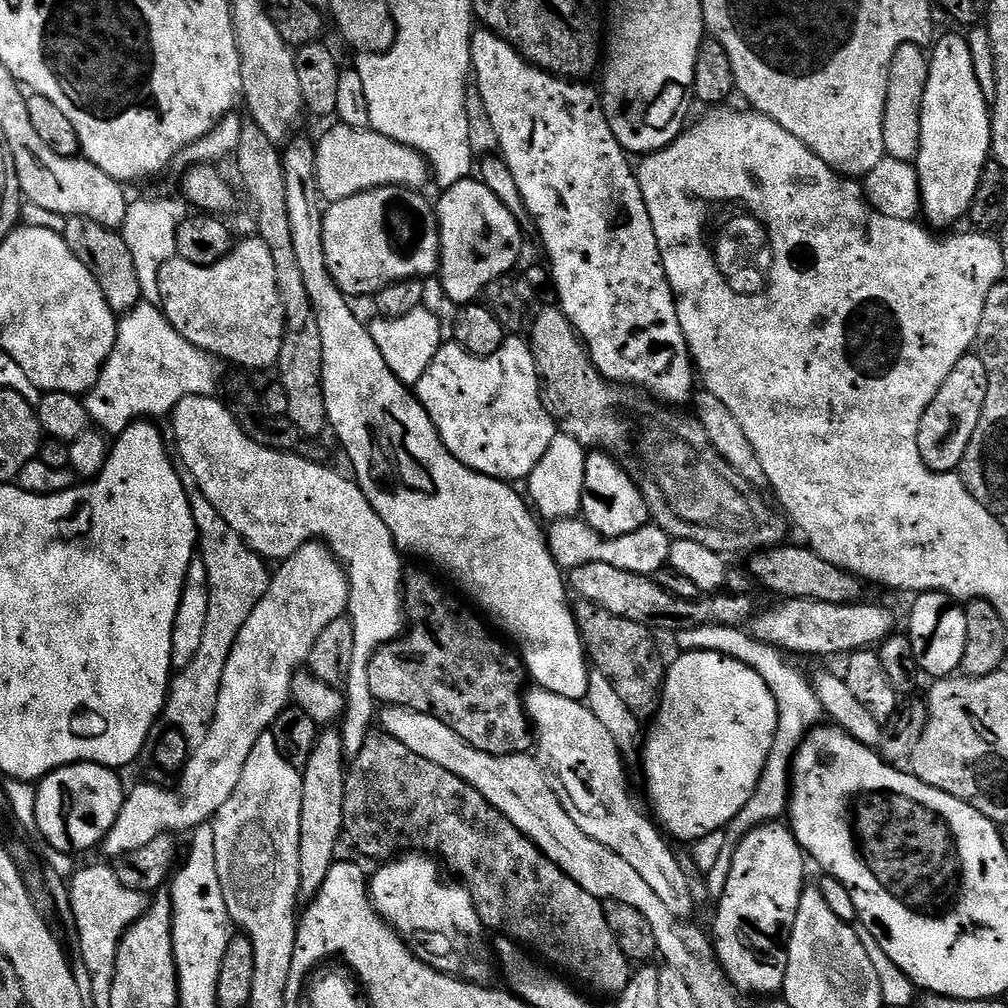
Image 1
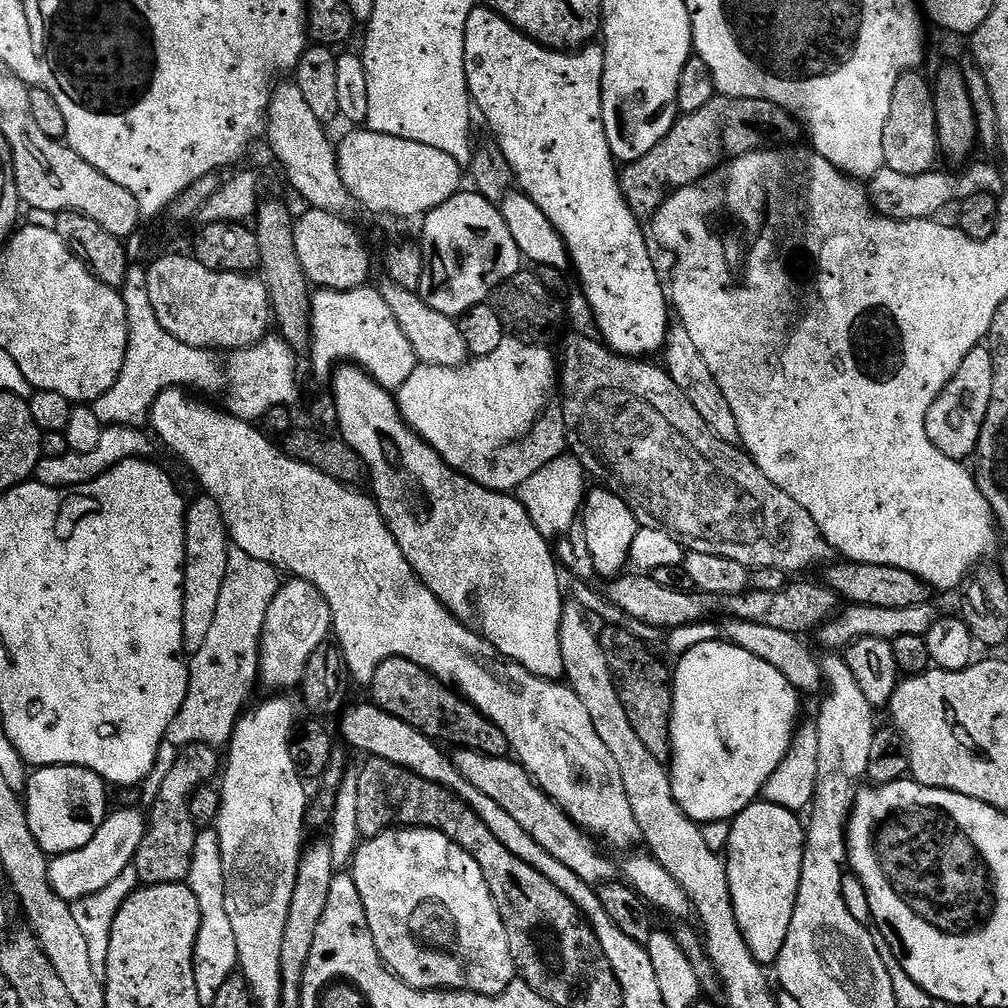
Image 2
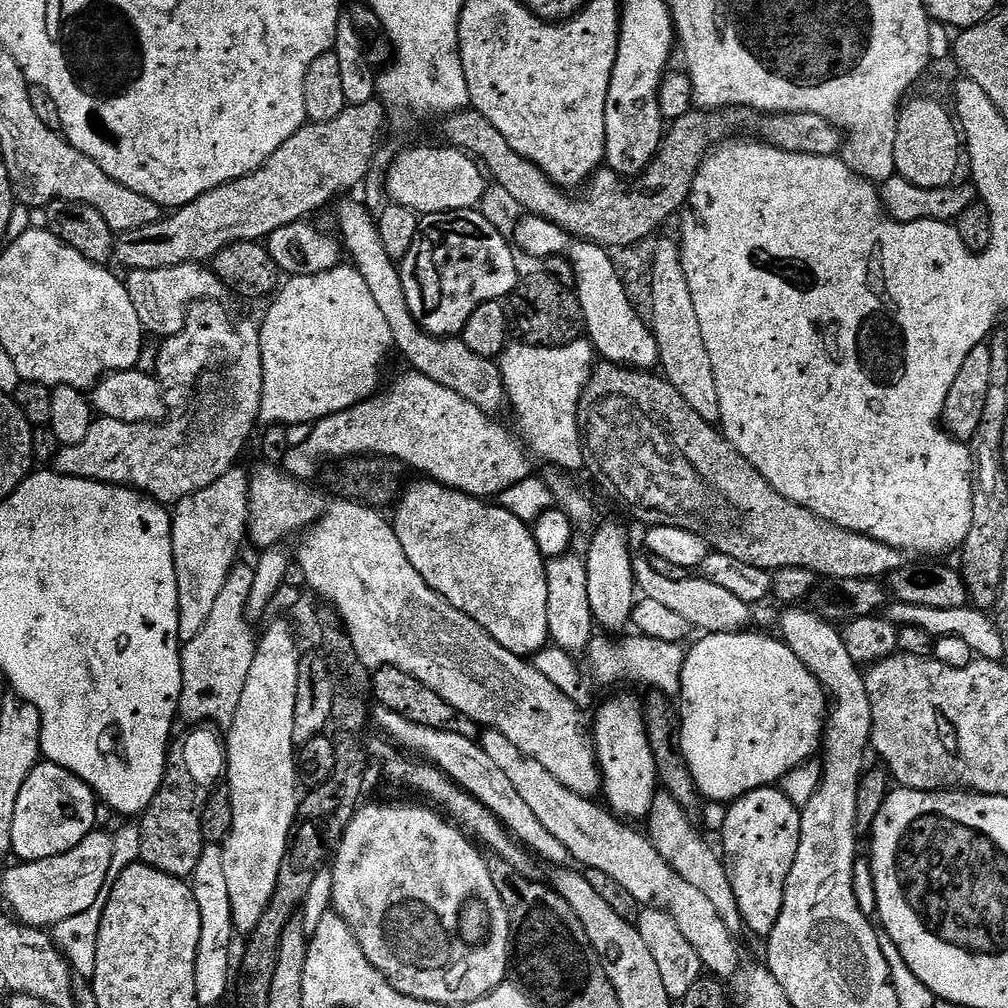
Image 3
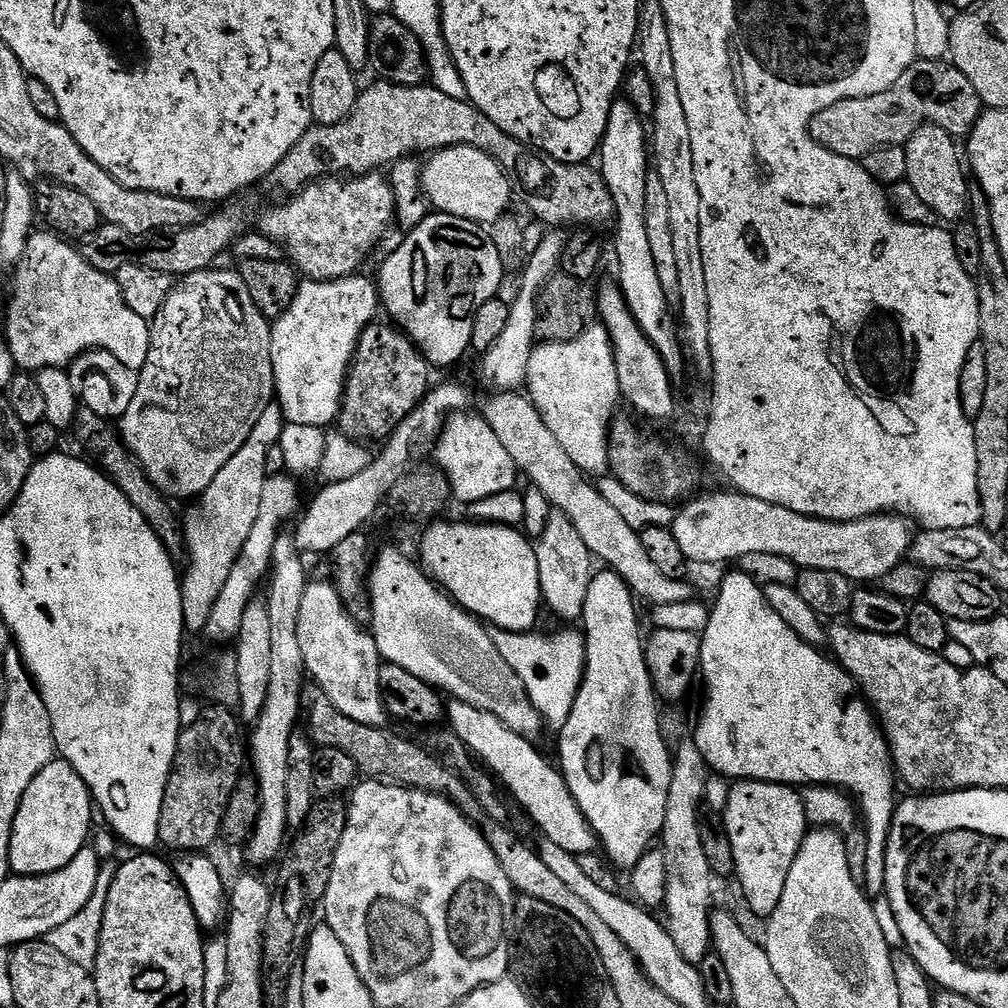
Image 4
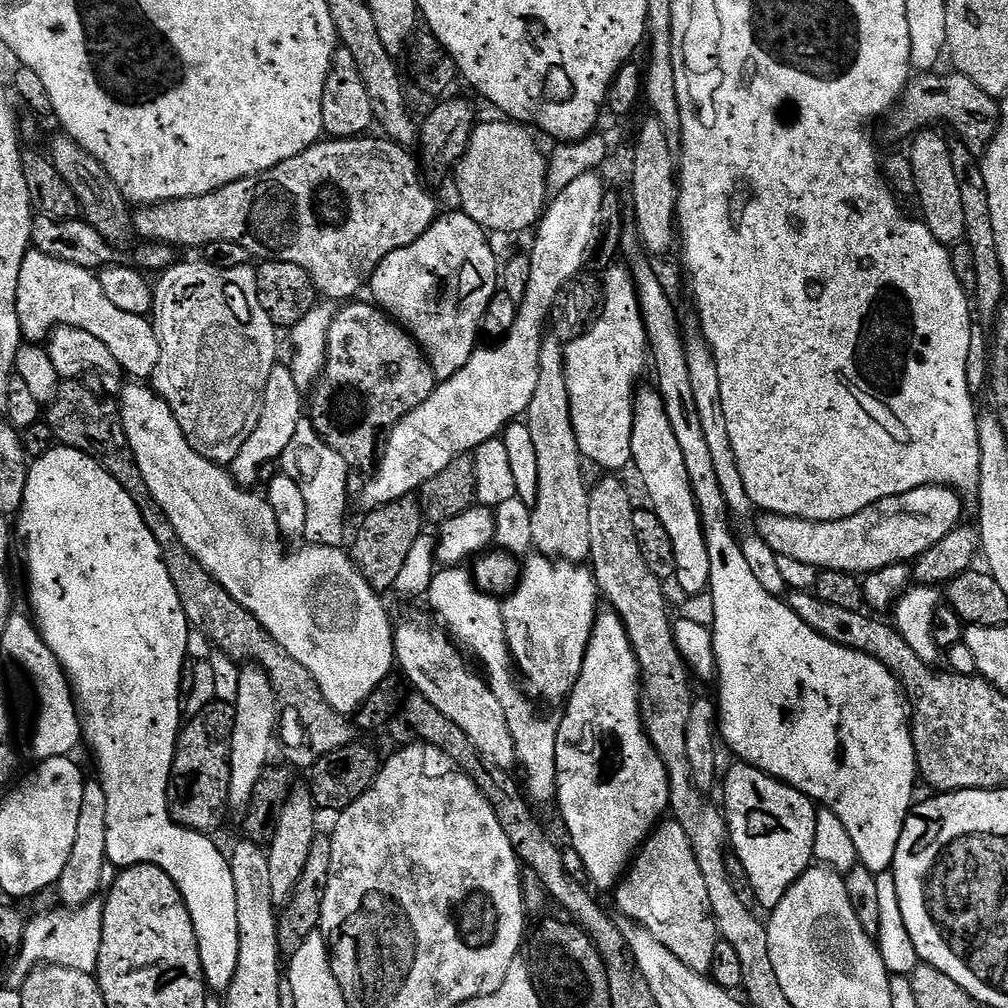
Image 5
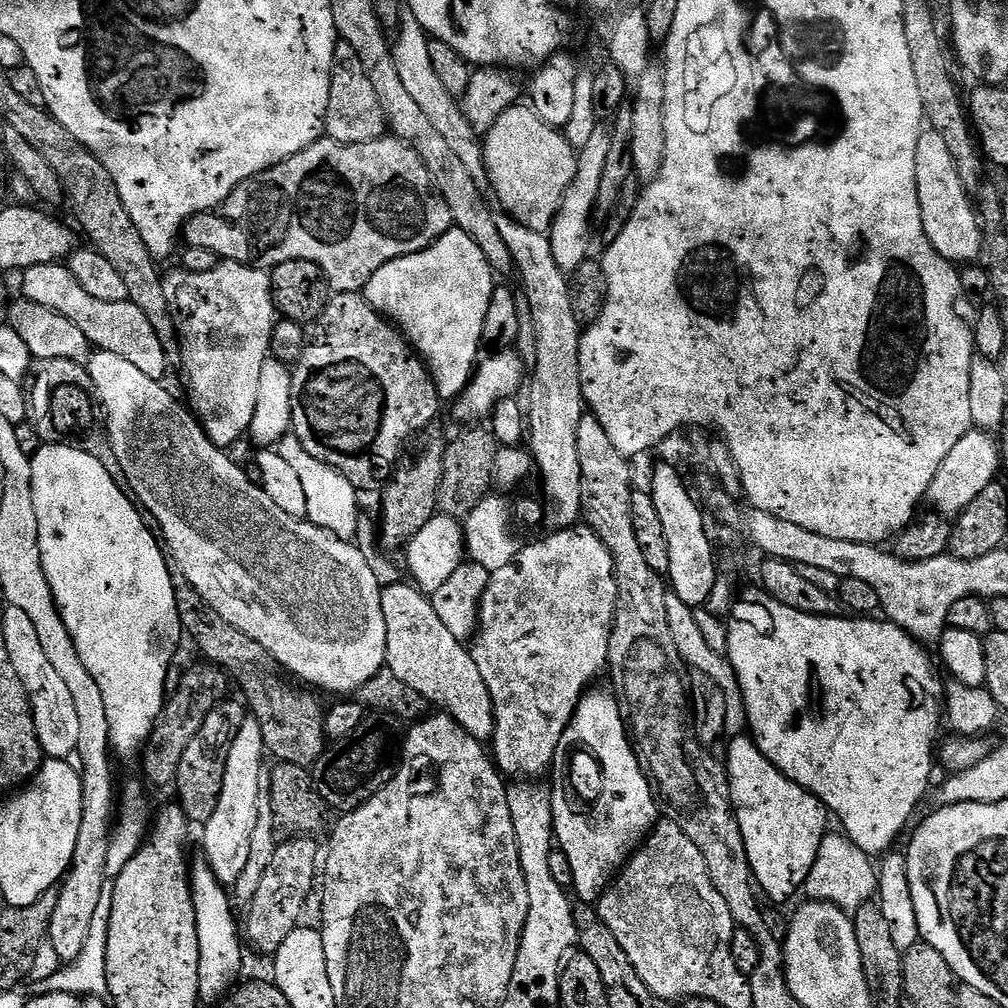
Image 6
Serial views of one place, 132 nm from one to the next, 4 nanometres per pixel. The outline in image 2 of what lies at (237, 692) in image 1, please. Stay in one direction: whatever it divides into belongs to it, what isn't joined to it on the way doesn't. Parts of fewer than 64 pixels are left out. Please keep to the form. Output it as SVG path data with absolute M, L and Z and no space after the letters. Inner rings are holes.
M292 578L281 583L274 602L270 602L270 610L266 614L264 637L260 640L260 674L261 685L272 690L292 688L301 683L304 671L308 669L310 658L315 652L325 647L328 632L333 631L332 615L326 598L310 582ZM120 808L113 811L102 822L98 834L82 846L82 850L67 852L61 856L51 857L48 873L50 874L50 886L61 898L69 902L82 899L83 896L98 894L100 890L106 890L122 870L133 867L138 846L142 846L142 838L146 834L148 825L145 813L136 808Z

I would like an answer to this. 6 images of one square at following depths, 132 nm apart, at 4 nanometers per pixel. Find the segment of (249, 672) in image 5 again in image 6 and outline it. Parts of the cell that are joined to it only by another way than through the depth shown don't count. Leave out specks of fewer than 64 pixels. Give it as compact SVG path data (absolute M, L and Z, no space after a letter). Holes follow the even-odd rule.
M253 716L245 717L238 735L230 746L230 758L226 758L226 774L222 778L222 794L218 798L218 810L202 825L204 832L203 859L214 870L220 883L235 886L246 862L250 862L250 842L254 835L254 826L258 826L258 790L260 777L265 775L266 760L265 739L262 728Z

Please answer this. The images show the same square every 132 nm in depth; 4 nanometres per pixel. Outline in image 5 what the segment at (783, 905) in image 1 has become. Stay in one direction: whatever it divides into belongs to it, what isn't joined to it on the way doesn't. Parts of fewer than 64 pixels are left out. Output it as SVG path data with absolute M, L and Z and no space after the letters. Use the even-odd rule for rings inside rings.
M743 762L733 765L723 787L722 811L728 817L731 851L745 866L764 909L774 909L786 898L786 890L813 867L817 805L797 788Z

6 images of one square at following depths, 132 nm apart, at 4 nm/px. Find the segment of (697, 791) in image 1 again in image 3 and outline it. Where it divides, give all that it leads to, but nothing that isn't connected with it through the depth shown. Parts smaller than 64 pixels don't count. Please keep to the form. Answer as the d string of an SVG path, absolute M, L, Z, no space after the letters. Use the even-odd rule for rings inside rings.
M713 632L701 635L700 641L693 648L687 649L685 668L682 670L681 688L678 700L684 705L678 708L678 735L681 738L682 752L686 762L689 763L690 772L694 782L705 801L731 802L750 794L759 788L771 788L779 785L786 774L790 774L795 768L813 759L821 751L826 721L830 711L830 700L824 691L824 687L818 682L812 671L800 661L798 654L790 650L790 646L783 639L775 635L767 636L764 632Z

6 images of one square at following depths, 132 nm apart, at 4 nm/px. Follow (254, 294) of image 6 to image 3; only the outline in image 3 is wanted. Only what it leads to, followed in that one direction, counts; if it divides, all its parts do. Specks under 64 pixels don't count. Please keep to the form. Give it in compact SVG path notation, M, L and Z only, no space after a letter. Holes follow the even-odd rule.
M200 300L187 313L184 329L167 337L160 348L160 361L155 375L164 385L169 413L159 422L131 424L117 420L97 419L90 434L78 446L61 447L55 471L64 476L97 480L103 484L119 484L151 496L165 506L175 506L182 498L190 498L198 490L206 490L218 478L237 467L248 439L257 431L262 406L262 342L257 321L247 320L231 312L220 300Z

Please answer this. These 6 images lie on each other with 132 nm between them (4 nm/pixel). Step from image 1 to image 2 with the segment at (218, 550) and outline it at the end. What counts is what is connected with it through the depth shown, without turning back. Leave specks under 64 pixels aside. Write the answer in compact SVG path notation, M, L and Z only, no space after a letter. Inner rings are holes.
M235 546L229 547L226 582L222 582L222 594L218 598L218 614L214 614L214 626L210 626L210 635L206 638L202 650L191 653L188 666L188 693L174 722L170 722L168 727L166 740L169 745L173 744L173 749L179 750L191 744L208 744L211 748L220 750L231 741L236 732L236 725L249 707L247 704L252 696L252 687L257 687L258 684L260 640L264 637L270 602L274 602L281 583L282 576L277 568L266 562L258 562L258 558L250 558L246 550Z

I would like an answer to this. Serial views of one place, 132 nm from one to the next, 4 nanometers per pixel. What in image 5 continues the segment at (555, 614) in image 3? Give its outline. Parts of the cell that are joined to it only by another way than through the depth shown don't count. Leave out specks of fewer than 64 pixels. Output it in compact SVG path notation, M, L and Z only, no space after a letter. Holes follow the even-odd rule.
M559 339L540 341L538 366L538 387L526 413L531 441L538 456L538 496L532 506L532 546L539 555L552 560L584 562L590 557L590 488L587 483L584 485L584 472L580 469L582 457L572 425L570 394L566 390L564 344Z

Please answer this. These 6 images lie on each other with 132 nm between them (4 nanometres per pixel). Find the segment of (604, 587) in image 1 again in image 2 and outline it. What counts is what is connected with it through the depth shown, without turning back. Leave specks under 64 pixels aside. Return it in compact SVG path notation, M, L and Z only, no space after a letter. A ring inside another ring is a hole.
M620 574L606 588L610 603L627 614L630 620L649 624L661 630L699 624L711 612L721 608L725 617L742 622L758 622L758 626L770 626L774 630L786 630L786 634L803 637L804 632L815 633L823 624L841 611L842 601L834 589L823 582L815 584L812 580L804 580L801 584L789 582L782 590L749 590L737 596L711 596L709 592L697 594L695 591L679 592L666 586L658 586L651 575Z

